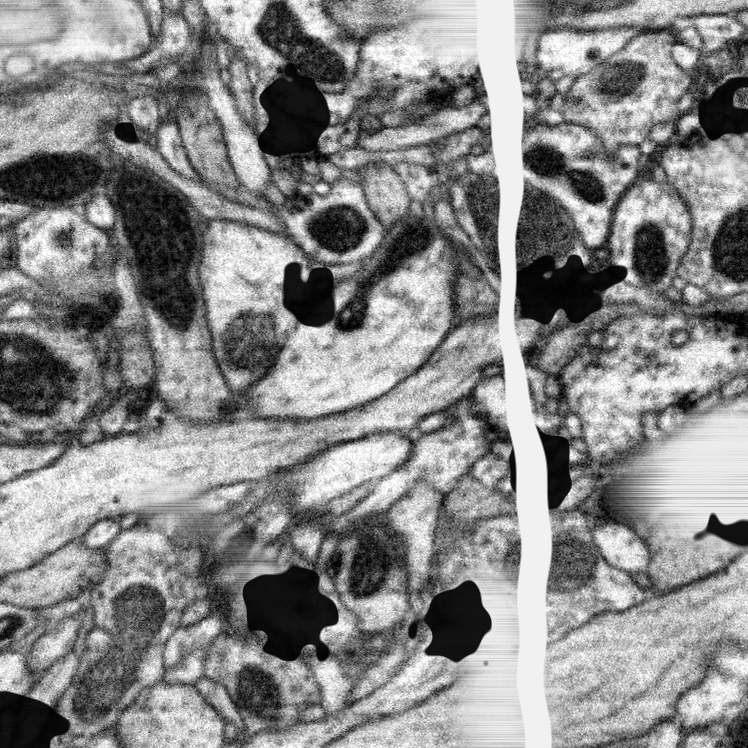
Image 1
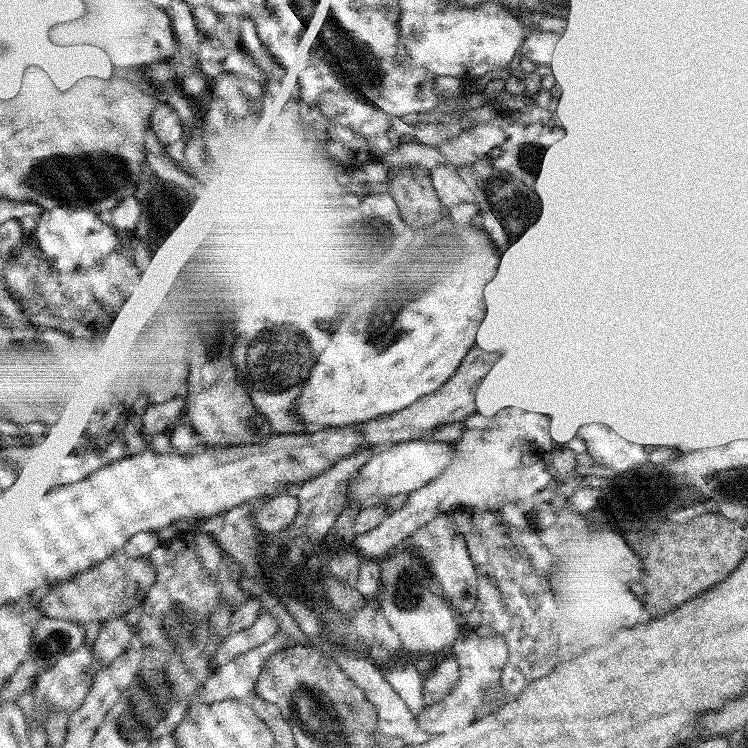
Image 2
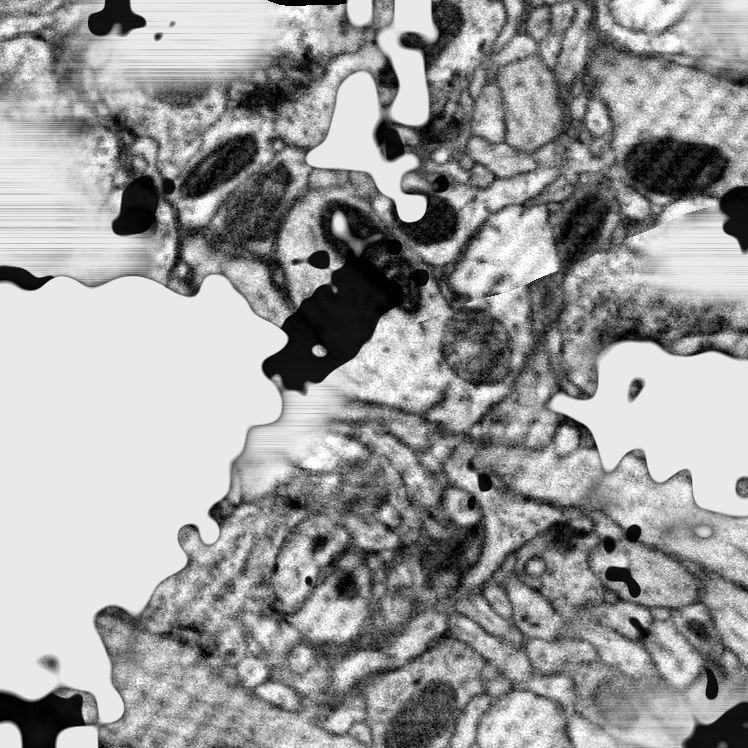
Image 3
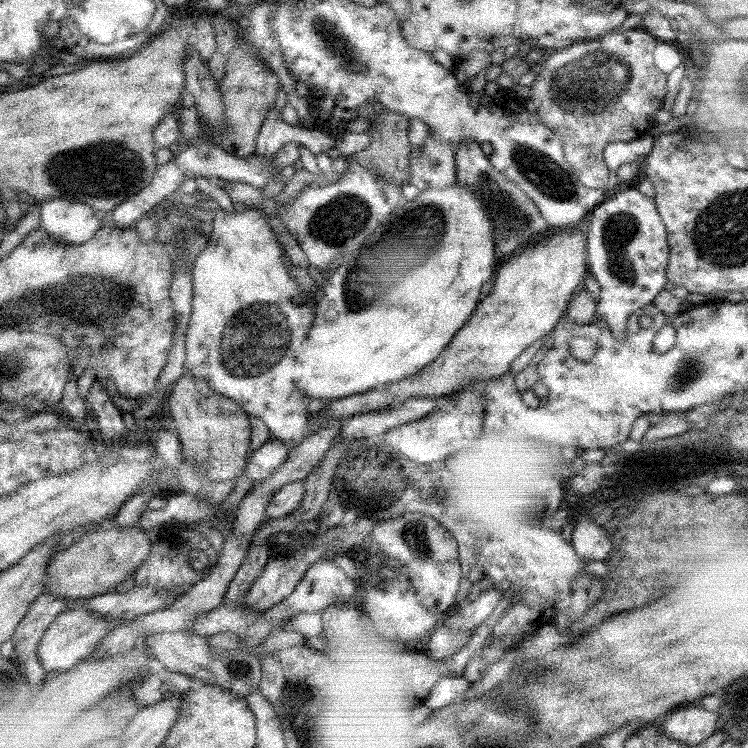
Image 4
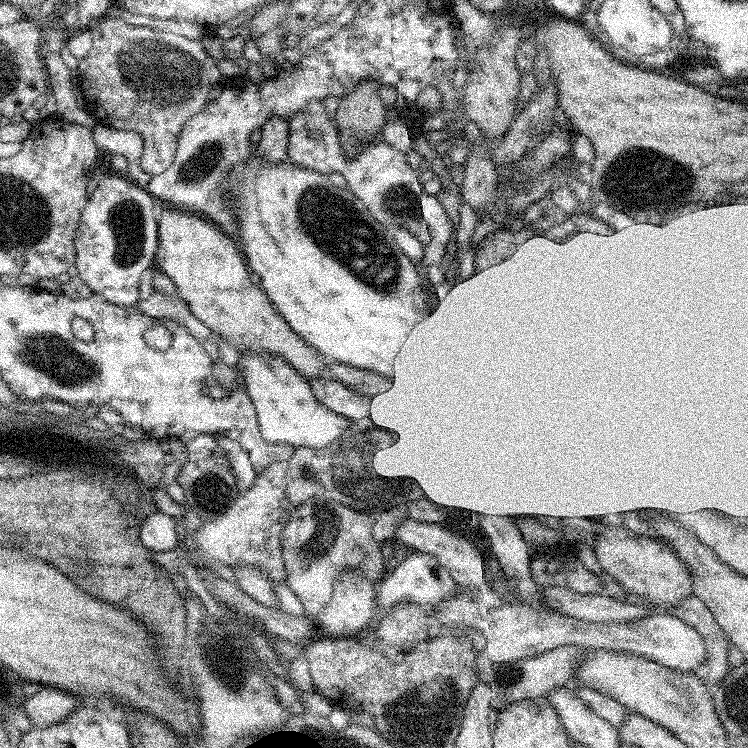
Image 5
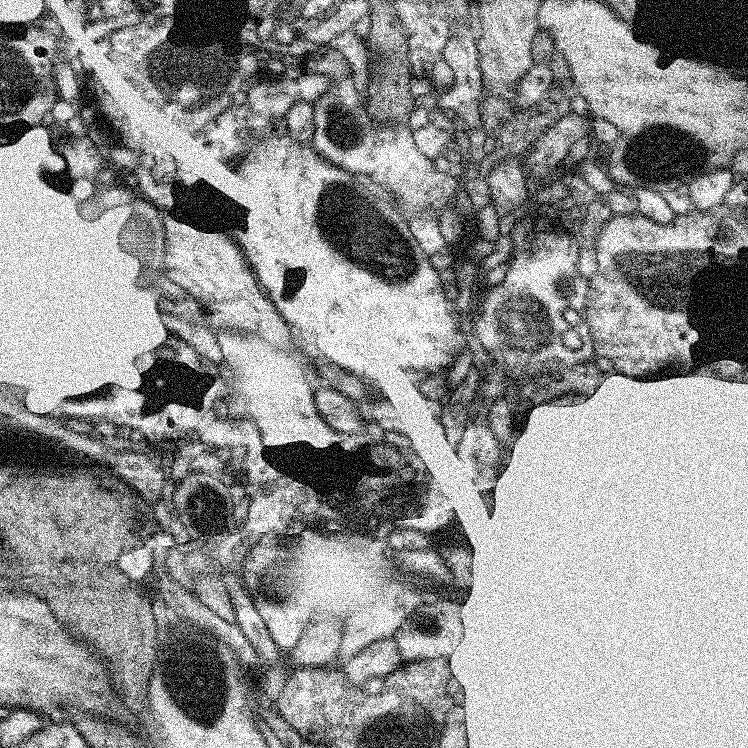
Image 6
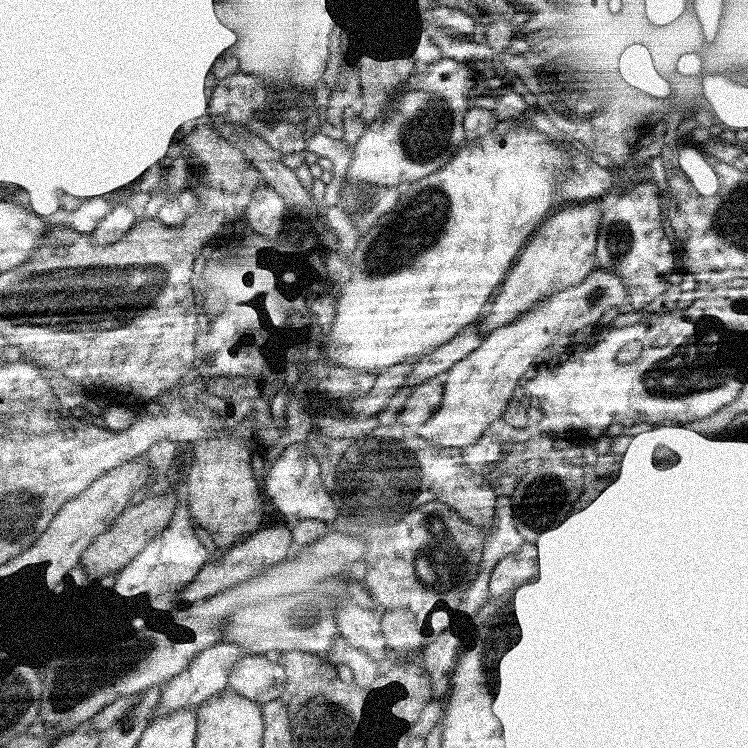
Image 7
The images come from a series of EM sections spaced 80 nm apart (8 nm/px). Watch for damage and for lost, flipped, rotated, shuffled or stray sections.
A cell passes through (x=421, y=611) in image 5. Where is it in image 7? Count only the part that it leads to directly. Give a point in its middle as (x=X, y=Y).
(x=365, y=669)

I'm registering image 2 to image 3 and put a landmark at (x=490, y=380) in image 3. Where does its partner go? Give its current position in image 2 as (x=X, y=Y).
(x=263, y=391)

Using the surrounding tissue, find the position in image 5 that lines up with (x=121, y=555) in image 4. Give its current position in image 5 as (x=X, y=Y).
(x=628, y=567)

